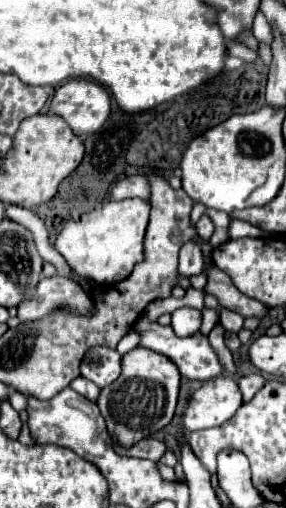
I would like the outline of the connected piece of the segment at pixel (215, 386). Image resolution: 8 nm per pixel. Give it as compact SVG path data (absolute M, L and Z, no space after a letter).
M220 375L218 379L202 383L202 387L192 393L192 399L182 415L182 425L188 433L218 427L232 419L240 405L242 393L238 391L236 379L230 375Z

